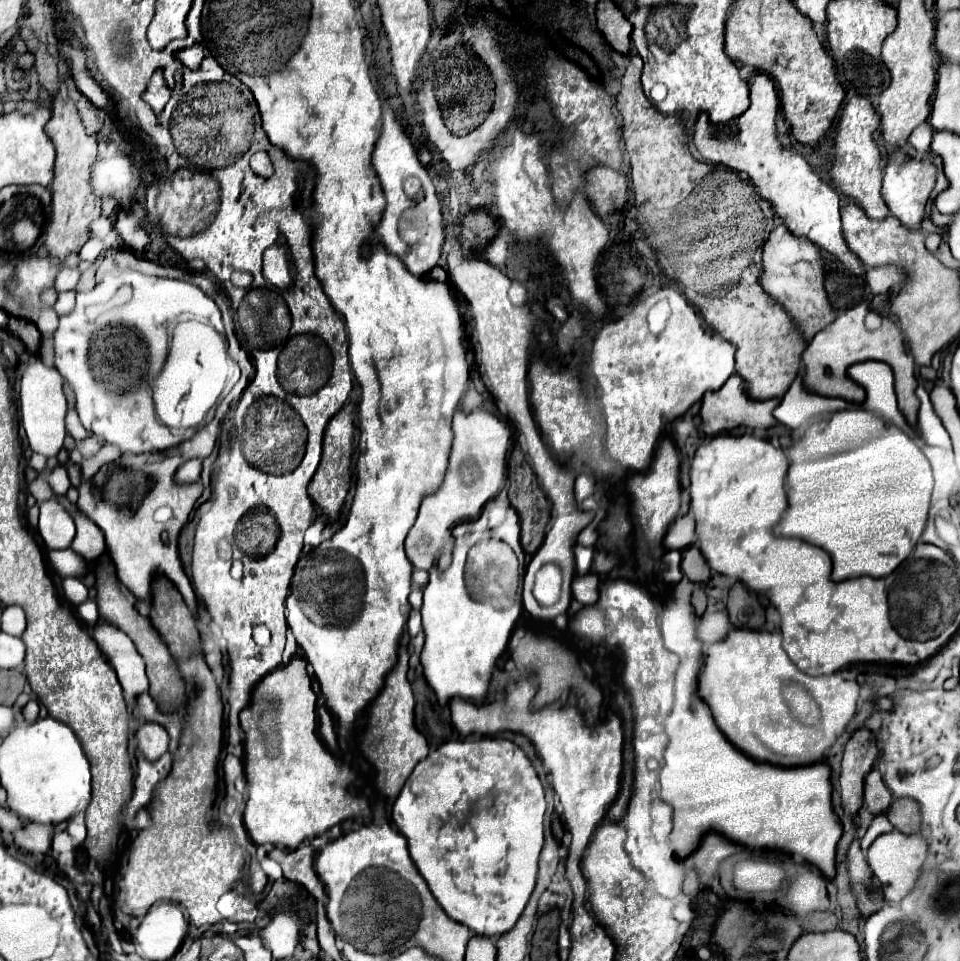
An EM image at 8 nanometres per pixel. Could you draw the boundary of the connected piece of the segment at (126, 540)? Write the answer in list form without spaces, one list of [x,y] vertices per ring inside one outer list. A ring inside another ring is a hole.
[[[217,406],[217,414],[211,420],[211,424],[207,424],[205,428],[201,428],[201,434],[193,434],[193,438],[189,438],[185,444],[179,444],[179,448],[169,448],[165,452],[147,452],[147,454],[123,454],[117,462],[113,464],[105,464],[99,468],[99,472],[83,482],[79,486],[79,500],[77,506],[83,514],[87,514],[89,520],[93,520],[105,534],[105,542],[107,542],[107,552],[115,564],[117,570],[117,578],[119,582],[145,606],[149,606],[149,596],[151,596],[151,588],[153,588],[153,580],[155,576],[165,576],[183,596],[185,604],[191,608],[193,616],[197,616],[197,596],[195,590],[189,582],[189,578],[183,572],[183,564],[179,558],[179,534],[183,530],[183,526],[189,520],[189,514],[195,508],[195,502],[199,498],[187,498],[187,496],[175,496],[175,482],[173,482],[173,474],[175,470],[185,464],[191,458],[207,458],[213,448],[215,442],[219,438],[221,432],[221,420],[225,416],[225,412],[229,410],[229,406]],[[113,466],[119,470],[129,470],[133,476],[141,474],[147,476],[151,480],[151,488],[147,490],[147,494],[143,496],[143,500],[139,502],[139,508],[119,508],[115,504],[111,504],[109,500],[101,498],[101,488],[105,486],[107,478],[113,472]],[[167,530],[171,536],[171,542],[165,546],[161,542],[161,532]]]

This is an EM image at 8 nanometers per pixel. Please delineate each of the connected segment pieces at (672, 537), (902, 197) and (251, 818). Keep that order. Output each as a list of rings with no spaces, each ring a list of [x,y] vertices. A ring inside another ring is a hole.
[[[685,514],[673,522],[673,526],[669,528],[669,534],[663,540],[663,546],[667,550],[683,550],[695,542],[697,542],[695,520],[691,514]]]
[[[903,148],[889,152],[887,164],[883,170],[881,196],[883,196],[889,212],[893,216],[897,216],[901,220],[901,224],[905,224],[907,228],[919,228],[921,226],[921,220],[925,214],[925,204],[927,204],[929,194],[935,186],[935,176],[937,176],[937,170],[935,170],[933,162],[929,162],[929,160],[919,162],[917,158],[911,158]]]
[[[295,656],[287,666],[277,668],[277,672],[271,672],[261,680],[257,686],[257,698],[249,706],[249,710],[239,714],[241,728],[245,732],[245,776],[247,776],[247,792],[249,800],[245,802],[245,812],[243,812],[243,822],[247,828],[249,838],[255,844],[275,844],[283,848],[297,848],[309,838],[319,838],[323,836],[329,828],[341,824],[347,818],[355,816],[371,816],[371,808],[361,794],[351,794],[349,786],[361,786],[363,782],[357,778],[355,770],[351,764],[345,760],[329,754],[319,740],[317,734],[317,716],[315,716],[315,692],[311,686],[311,678],[305,670],[305,660]],[[269,712],[273,716],[273,732],[271,736],[265,736],[261,732],[261,718]],[[275,740],[277,742],[277,754],[269,754],[267,742]]]

